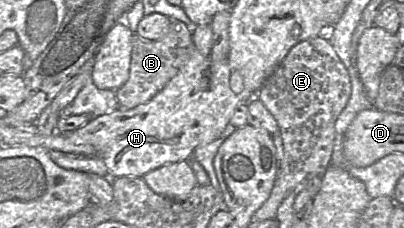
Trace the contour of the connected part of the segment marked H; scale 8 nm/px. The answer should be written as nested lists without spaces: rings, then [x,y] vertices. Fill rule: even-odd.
[[[194,49],[180,71],[150,101],[132,109],[119,108],[110,114],[93,117],[86,125],[70,133],[70,138],[80,138],[93,145],[97,156],[102,158],[109,169],[109,177],[143,177],[152,170],[169,163],[190,161],[197,147],[206,145],[219,138],[239,104],[249,103],[256,97],[245,89],[236,94],[230,86],[231,68],[228,61],[215,62],[209,56]]]

